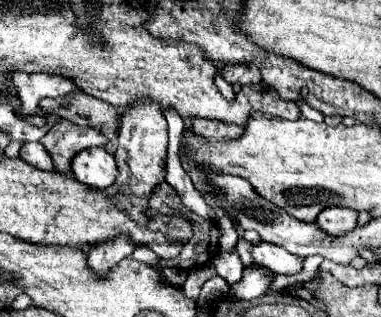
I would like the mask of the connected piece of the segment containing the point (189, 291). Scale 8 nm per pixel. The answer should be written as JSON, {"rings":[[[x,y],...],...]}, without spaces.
{"rings":[[[202,268],[202,270],[190,270],[188,272],[188,276],[186,276],[186,282],[180,286],[180,290],[182,290],[182,294],[188,298],[188,300],[198,300],[198,294],[200,294],[200,290],[202,290],[202,284],[206,282],[206,272],[212,272],[210,268]]]}

